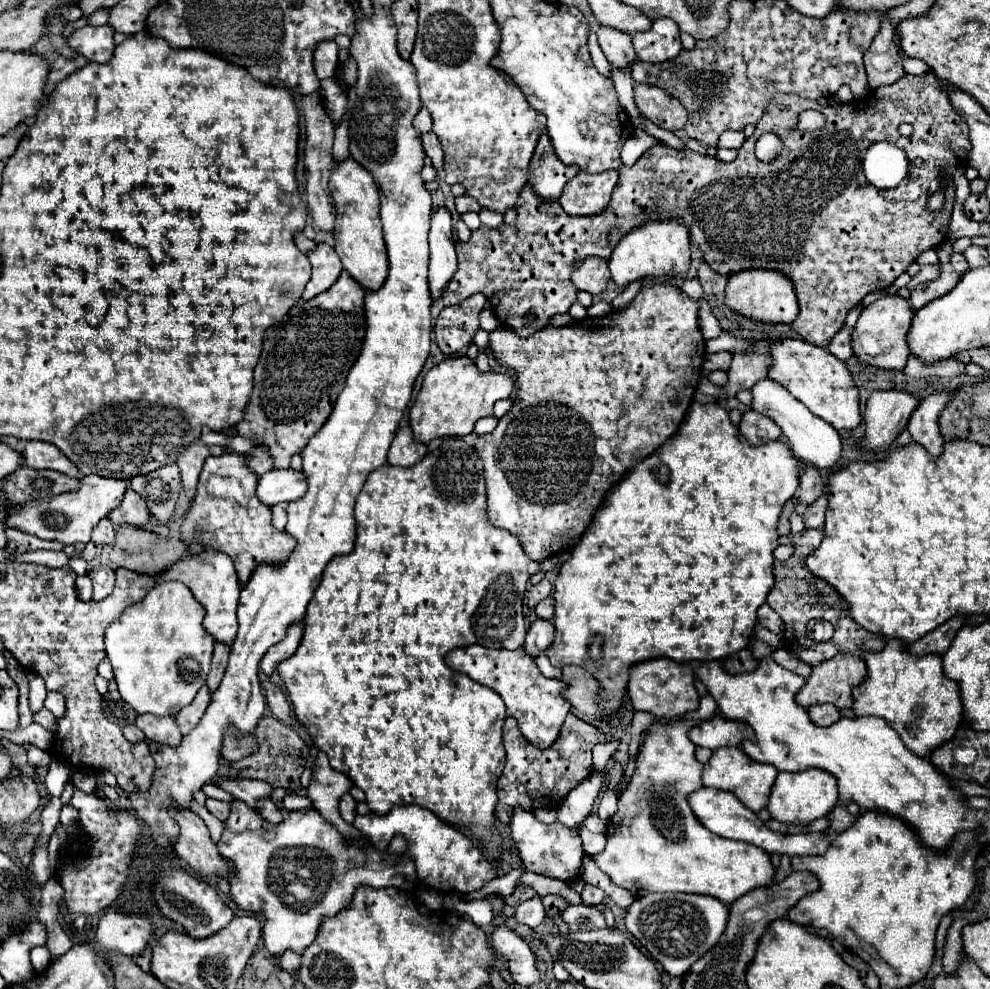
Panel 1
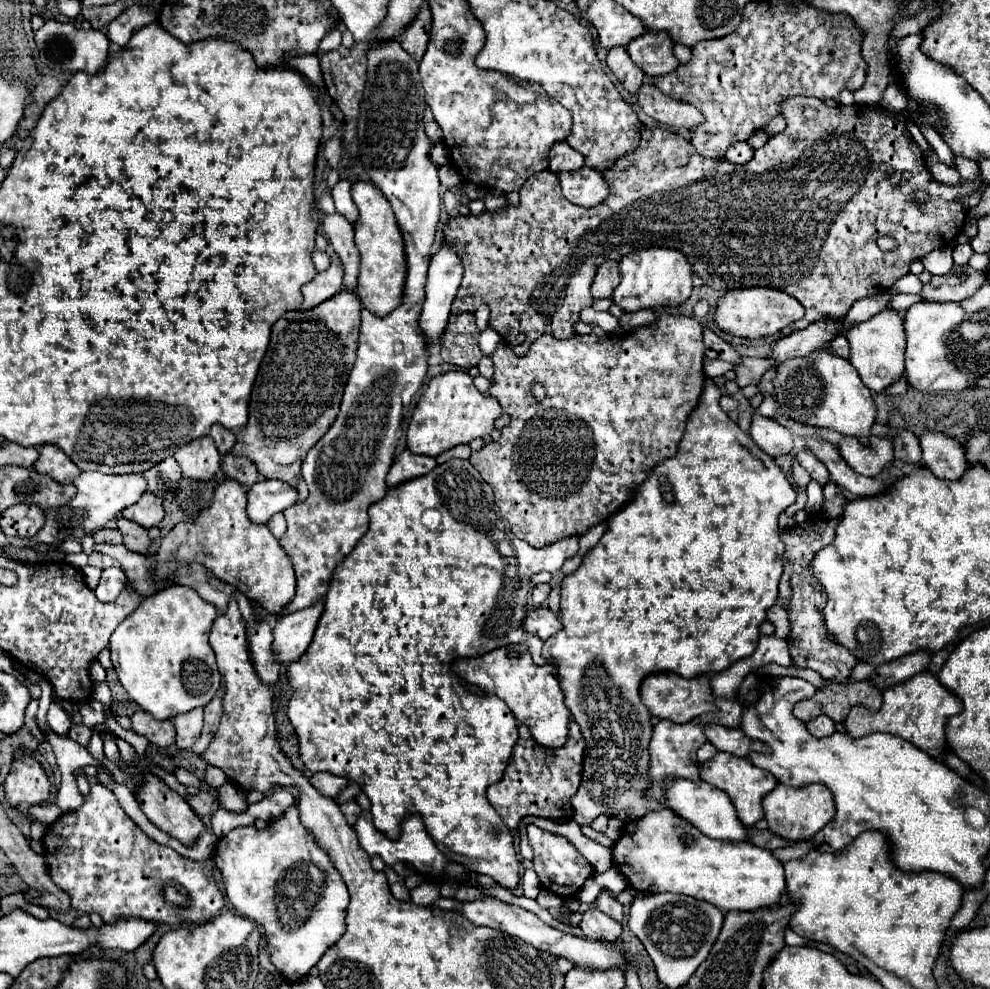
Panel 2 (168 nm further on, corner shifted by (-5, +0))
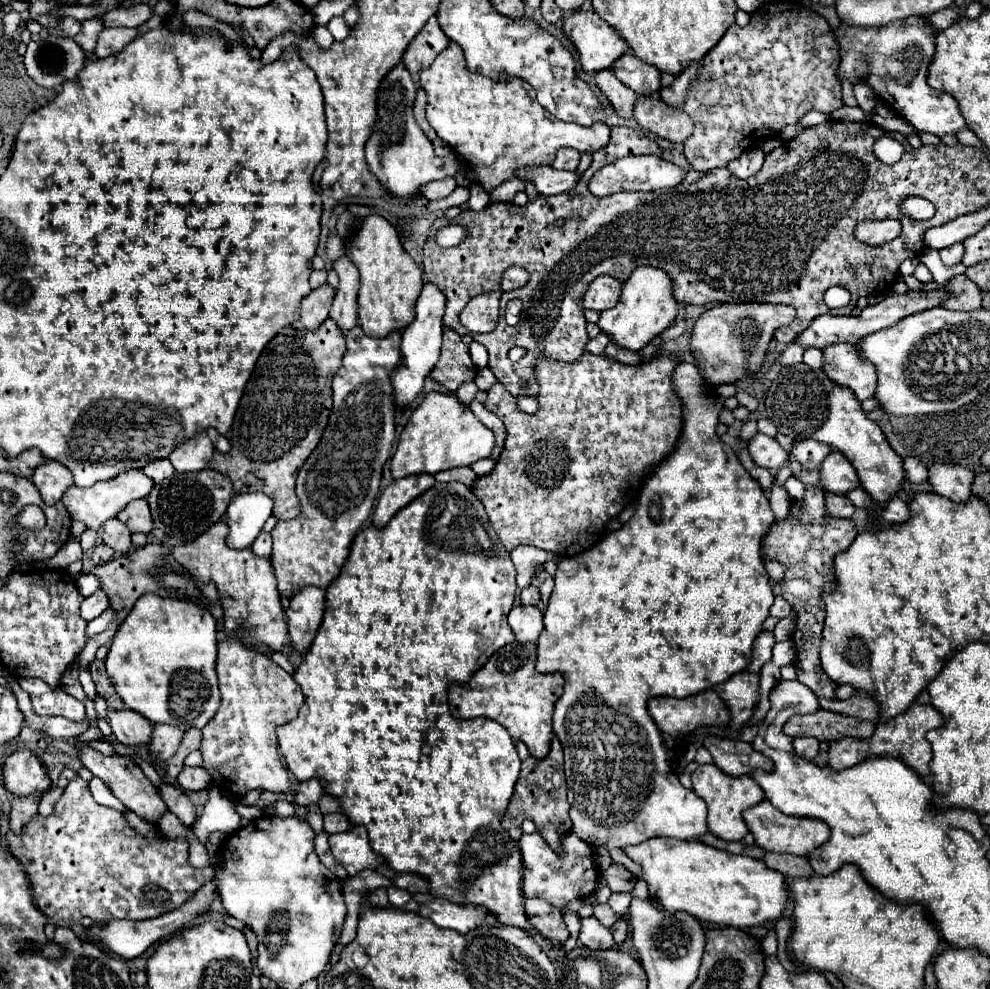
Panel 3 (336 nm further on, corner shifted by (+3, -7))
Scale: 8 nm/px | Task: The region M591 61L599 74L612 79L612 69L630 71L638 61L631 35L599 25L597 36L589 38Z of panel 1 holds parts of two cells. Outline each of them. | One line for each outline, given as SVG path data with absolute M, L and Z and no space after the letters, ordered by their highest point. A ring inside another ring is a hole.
M599 25L597 36L598 44L611 63L611 67L630 71L635 62L638 61L631 35Z
M593 36L593 38L589 38L589 50L591 61L593 65L596 67L597 72L599 74L612 79L612 67L611 63L607 60L605 54L601 50L598 44L598 36Z

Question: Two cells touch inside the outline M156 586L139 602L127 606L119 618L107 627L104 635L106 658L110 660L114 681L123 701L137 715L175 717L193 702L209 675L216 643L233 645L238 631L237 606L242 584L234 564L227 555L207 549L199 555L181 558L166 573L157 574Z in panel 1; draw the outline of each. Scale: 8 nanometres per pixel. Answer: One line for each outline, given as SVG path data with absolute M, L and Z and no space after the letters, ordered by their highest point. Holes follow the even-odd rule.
M207 549L199 555L186 554L173 567L166 569L166 573L159 572L155 579L156 583L178 581L185 584L206 610L202 622L203 629L211 634L216 643L233 645L238 631L236 611L242 584L239 582L231 558L213 549Z
M164 581L156 583L156 586L153 586L153 589L150 590L142 600L131 606L127 606L127 608L123 610L122 614L119 615L119 618L116 618L112 624L107 627L107 631L105 631L104 635L106 658L110 660L113 667L114 681L117 683L118 692L121 698L123 698L125 703L131 706L131 709L137 712L137 715L151 714L159 717L175 717L181 709L193 702L199 689L202 689L203 685L206 683L207 675L209 675L210 672L212 655L216 644L215 639L211 637L211 634L209 634L207 630L203 629L202 622L204 616L206 616L204 606L197 601L195 596L191 593L191 590L189 590L185 584L178 581Z

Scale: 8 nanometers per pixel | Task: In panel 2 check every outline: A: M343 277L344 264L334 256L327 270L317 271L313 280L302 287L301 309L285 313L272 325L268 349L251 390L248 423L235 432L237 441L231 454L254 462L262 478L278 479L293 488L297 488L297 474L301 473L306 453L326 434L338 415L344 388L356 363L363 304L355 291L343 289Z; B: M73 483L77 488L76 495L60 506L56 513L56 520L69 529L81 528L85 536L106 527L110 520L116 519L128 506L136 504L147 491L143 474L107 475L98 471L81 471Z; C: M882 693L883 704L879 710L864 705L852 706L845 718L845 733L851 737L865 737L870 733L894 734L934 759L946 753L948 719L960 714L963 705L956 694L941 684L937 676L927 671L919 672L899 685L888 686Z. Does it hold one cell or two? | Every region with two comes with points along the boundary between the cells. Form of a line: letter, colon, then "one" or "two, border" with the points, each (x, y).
A: two, border (343, 289), (313, 307), (300, 309)
B: one
C: one

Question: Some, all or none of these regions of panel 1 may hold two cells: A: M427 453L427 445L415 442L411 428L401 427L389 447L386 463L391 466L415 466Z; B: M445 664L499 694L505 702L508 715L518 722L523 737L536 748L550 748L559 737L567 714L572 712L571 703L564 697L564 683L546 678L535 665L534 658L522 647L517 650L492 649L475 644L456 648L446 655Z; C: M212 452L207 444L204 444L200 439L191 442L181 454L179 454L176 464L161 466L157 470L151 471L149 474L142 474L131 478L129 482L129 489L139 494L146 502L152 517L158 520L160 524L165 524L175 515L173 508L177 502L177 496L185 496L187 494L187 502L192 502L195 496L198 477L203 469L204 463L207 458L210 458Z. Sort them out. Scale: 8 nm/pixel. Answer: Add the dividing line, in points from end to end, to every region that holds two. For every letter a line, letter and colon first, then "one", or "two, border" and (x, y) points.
A: one
B: one
C: two, border (176, 464), (179, 470), (183, 493)

